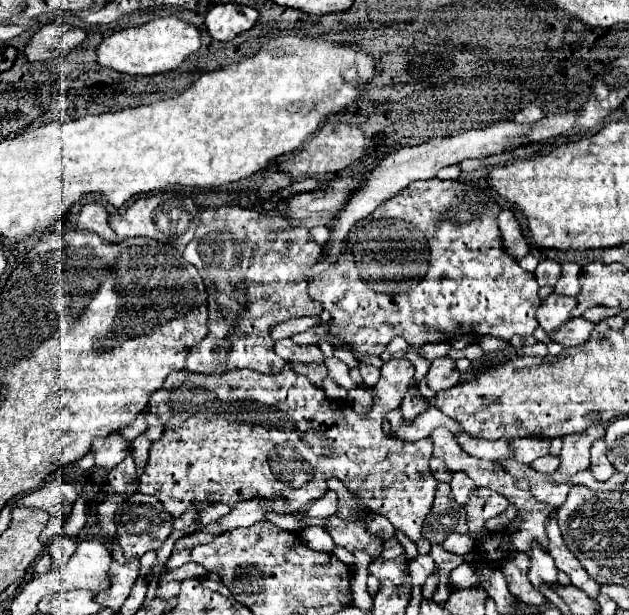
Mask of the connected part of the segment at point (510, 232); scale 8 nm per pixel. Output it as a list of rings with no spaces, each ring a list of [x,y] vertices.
[[[502,210],[500,216],[498,216],[498,226],[502,230],[506,252],[510,256],[514,256],[516,260],[524,258],[530,252],[530,246],[528,246],[528,242],[524,238],[524,232],[522,232],[520,222],[516,220],[514,212],[512,210]]]

